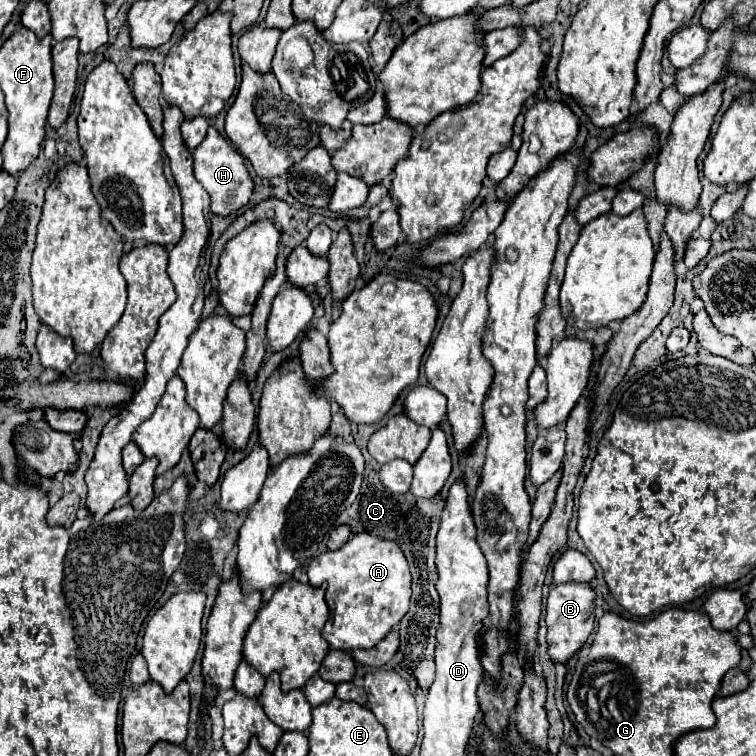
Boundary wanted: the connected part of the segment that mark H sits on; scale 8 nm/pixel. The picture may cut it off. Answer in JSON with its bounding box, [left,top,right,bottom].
[193,126,255,216]

